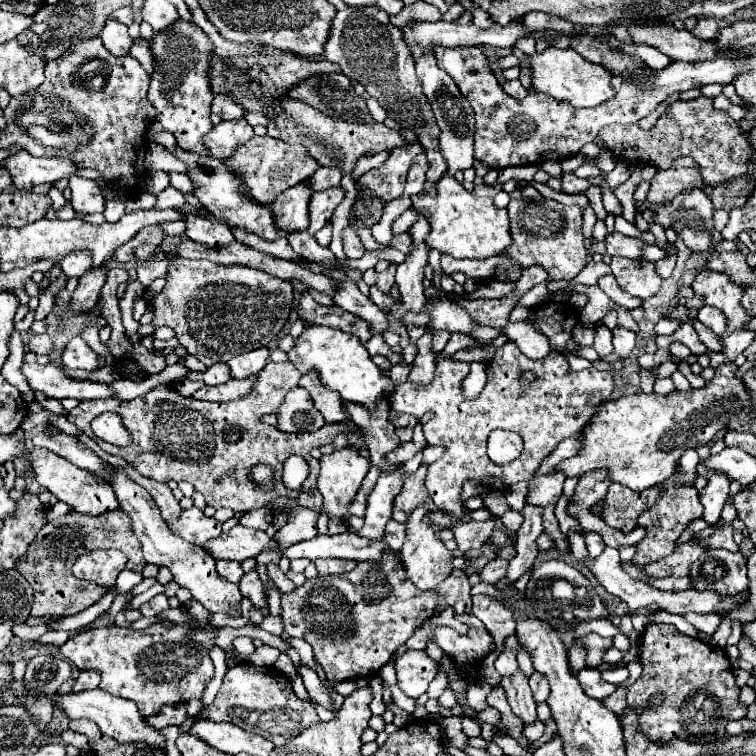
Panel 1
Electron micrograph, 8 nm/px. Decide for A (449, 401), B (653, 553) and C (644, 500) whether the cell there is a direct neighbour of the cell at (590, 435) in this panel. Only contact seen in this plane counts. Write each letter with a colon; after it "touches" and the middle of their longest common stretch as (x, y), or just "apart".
A: touches (592, 416)
B: touches (669, 475)
C: touches (633, 489)

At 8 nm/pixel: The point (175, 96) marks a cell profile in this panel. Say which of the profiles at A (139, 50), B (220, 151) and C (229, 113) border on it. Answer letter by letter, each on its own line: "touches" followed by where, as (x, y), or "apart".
A: touches (152, 56)
B: touches (203, 141)
C: touches (211, 103)

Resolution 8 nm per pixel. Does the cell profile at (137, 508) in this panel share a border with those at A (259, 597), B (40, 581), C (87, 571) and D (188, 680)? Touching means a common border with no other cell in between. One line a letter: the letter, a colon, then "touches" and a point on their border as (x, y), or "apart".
A: touches (240, 590)
B: touches (134, 532)
C: apart
D: touches (202, 605)

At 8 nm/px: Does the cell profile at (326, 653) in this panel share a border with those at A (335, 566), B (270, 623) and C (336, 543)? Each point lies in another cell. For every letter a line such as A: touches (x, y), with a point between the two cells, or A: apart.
A: touches (339, 573)
B: touches (282, 623)
C: touches (374, 561)

